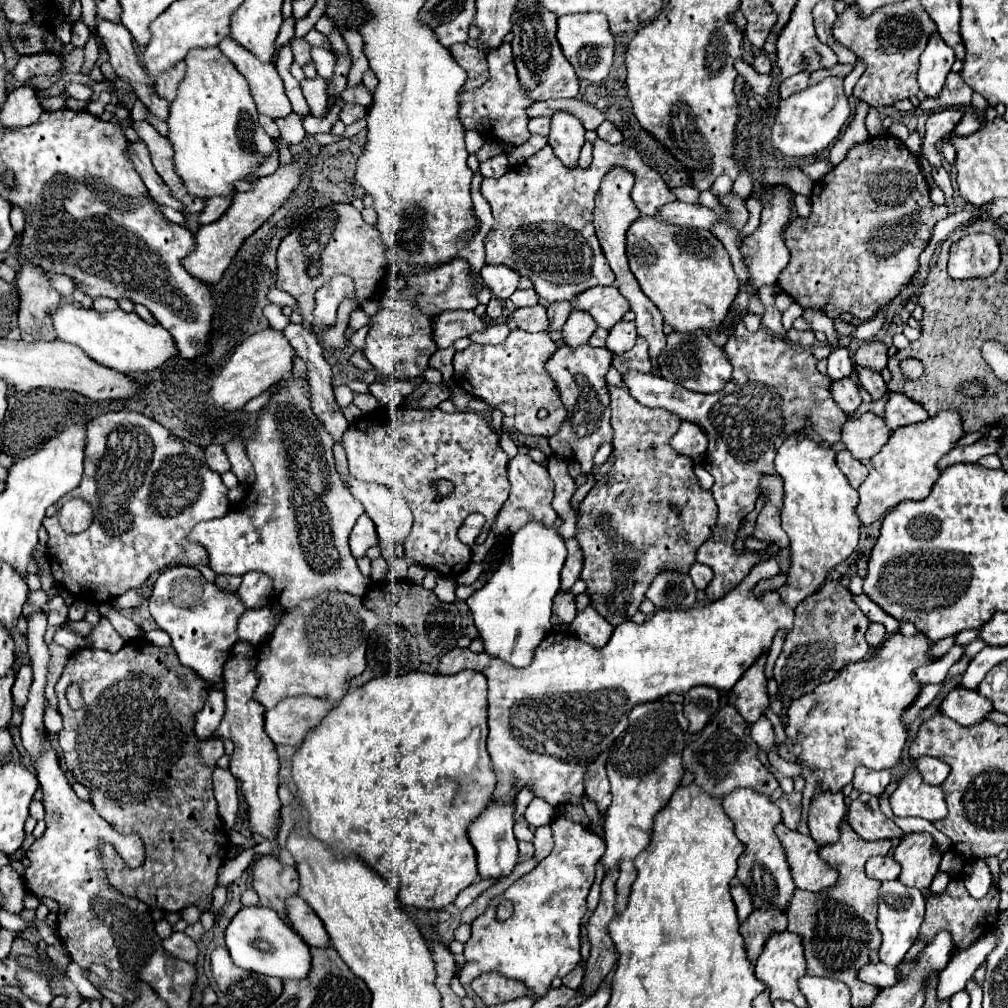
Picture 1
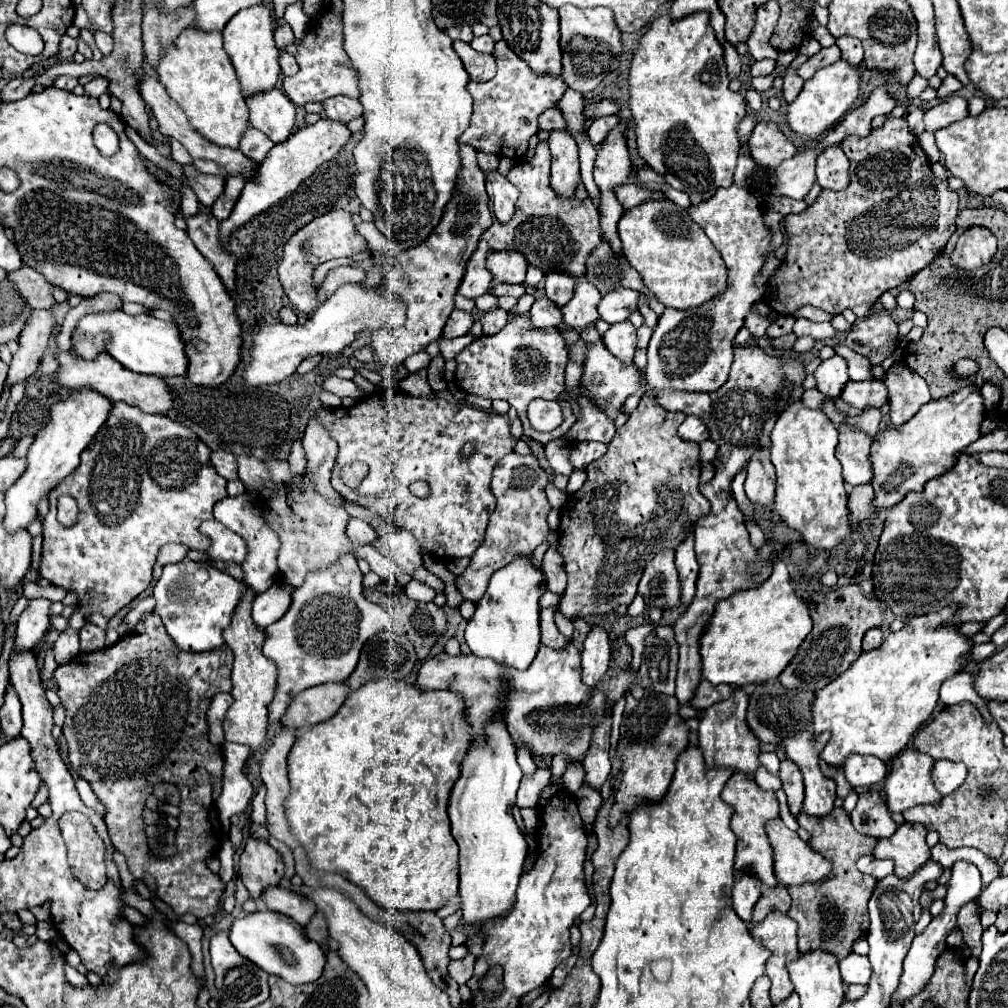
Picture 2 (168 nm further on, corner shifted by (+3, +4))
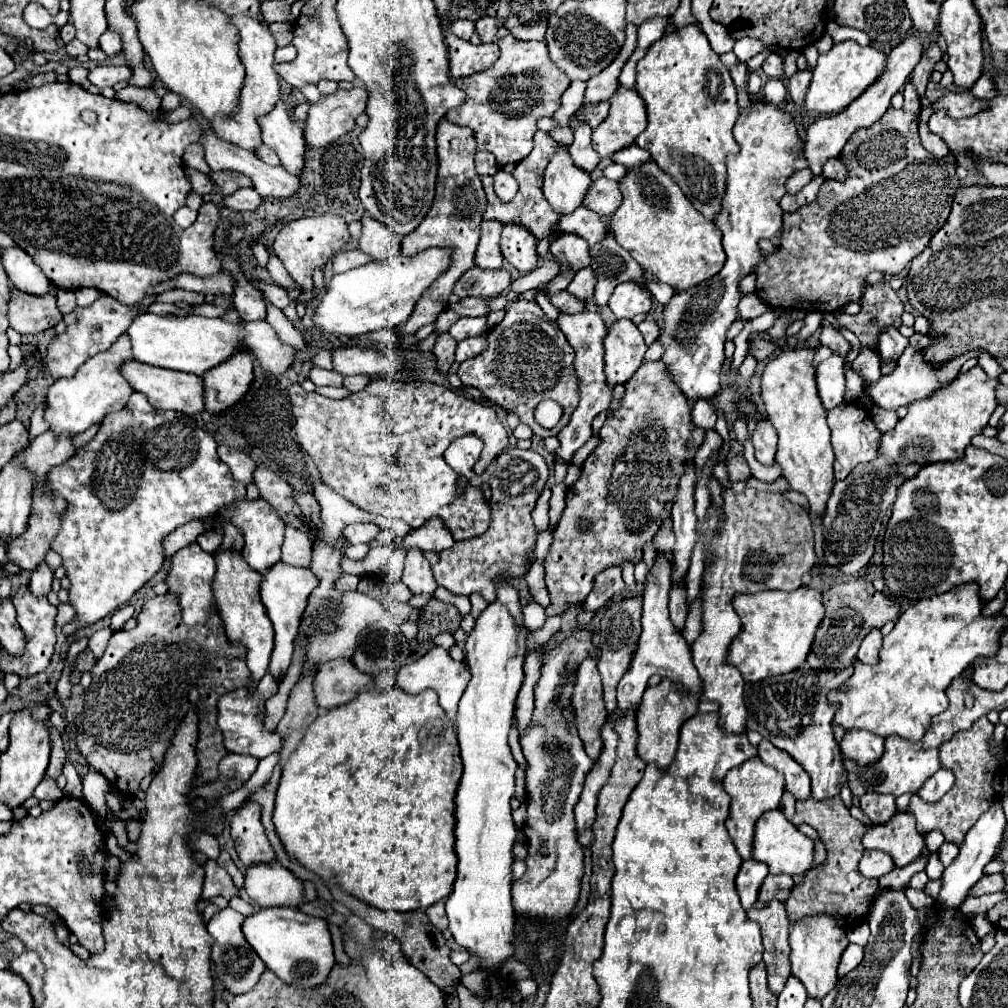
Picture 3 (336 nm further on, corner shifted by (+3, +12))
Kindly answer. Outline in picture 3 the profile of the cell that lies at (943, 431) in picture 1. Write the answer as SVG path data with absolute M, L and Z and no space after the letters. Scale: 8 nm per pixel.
M981 366L959 374L949 386L933 392L929 398L913 402L907 416L901 418L891 432L881 436L877 452L887 456L895 464L897 474L905 480L917 476L917 472L927 464L959 460L963 450L971 444L971 438L987 426L997 408L995 386L997 380L991 380Z

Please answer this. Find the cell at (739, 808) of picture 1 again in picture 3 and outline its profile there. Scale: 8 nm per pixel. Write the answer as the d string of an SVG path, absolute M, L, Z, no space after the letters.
M759 756L743 762L741 766L731 768L727 772L727 776L723 780L723 786L731 796L731 812L729 812L729 818L727 818L727 830L731 828L729 836L733 838L735 848L737 848L737 852L743 860L751 858L751 852L753 852L755 822L767 810L779 808L779 802L781 802L781 796L783 796L783 784L785 784L783 776L775 768L767 766Z

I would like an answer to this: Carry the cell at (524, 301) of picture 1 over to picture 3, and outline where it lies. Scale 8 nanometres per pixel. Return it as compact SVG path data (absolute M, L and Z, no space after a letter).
M471 268L467 270L455 284L455 294L465 296L479 296L479 298L493 298L511 286L511 274L507 270L481 270Z

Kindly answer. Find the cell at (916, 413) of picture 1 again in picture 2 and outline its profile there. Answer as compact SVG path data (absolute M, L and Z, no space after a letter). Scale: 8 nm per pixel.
M893 362L889 366L885 374L885 384L891 396L891 422L895 426L901 426L911 420L917 410L931 400L927 382L903 362Z

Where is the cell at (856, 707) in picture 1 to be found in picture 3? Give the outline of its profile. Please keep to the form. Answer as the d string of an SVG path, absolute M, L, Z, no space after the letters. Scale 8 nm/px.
M963 584L949 590L947 594L923 598L911 604L899 616L895 628L885 636L879 652L879 664L863 664L861 660L855 660L853 674L849 676L847 684L843 684L845 690L831 690L827 694L829 704L837 706L833 724L841 726L845 732L867 730L881 738L895 734L911 742L921 740L931 718L949 706L945 688L951 684L951 680L957 678L975 658L991 656L999 648L999 636L1001 630L1007 626L1007 620L1003 616L985 618L981 614L981 606L983 604L977 584Z

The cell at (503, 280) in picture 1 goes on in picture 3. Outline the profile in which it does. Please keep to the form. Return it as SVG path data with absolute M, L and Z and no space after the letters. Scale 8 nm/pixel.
M507 224L501 234L501 254L519 272L531 272L537 268L537 240L523 226Z

